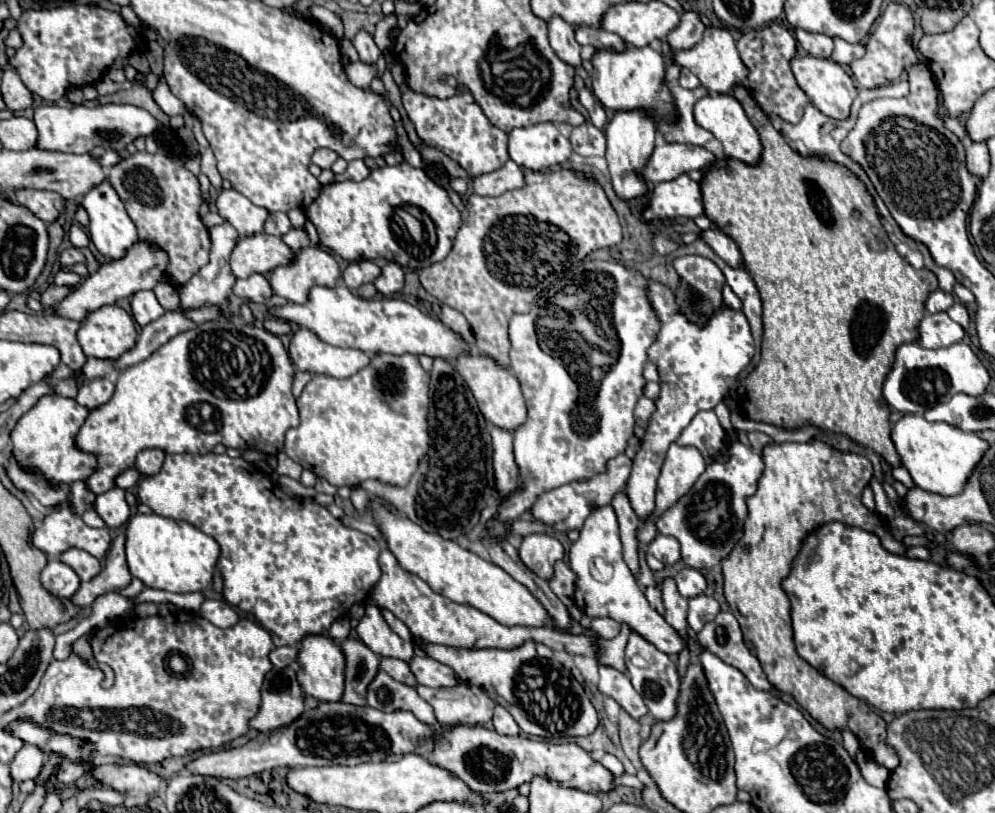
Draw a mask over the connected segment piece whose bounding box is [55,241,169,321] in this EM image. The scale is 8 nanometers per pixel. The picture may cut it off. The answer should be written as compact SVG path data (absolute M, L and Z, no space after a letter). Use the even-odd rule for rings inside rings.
M137 241L127 249L125 257L107 261L91 277L87 277L87 281L79 289L69 293L55 307L55 313L61 317L67 317L67 319L83 321L87 317L87 311L95 311L103 305L111 305L111 303L119 301L121 297L129 297L141 289L153 289L157 285L157 279L167 271L167 267L169 267L169 257L167 257L165 249L161 249L157 243Z

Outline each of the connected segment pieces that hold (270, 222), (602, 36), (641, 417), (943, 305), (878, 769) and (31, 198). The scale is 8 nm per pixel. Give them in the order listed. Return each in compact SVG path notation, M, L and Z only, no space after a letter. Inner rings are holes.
M279 211L279 213L269 213L267 223L265 223L265 233L281 237L281 235L285 235L289 229L291 229L291 223L289 223L289 217L287 217L285 213L281 213L281 211Z
M575 25L575 39L579 45L593 45L593 47L615 47L615 51L619 51L619 47L623 47L623 39L605 31L605 29L595 29L595 27L587 27L587 25Z
M639 397L637 405L635 405L635 423L637 423L639 427L647 427L653 409L655 409L655 403L653 403L651 399L647 399L647 397Z
M941 289L929 293L927 301L925 301L925 309L927 313L939 313L939 311L947 311L951 305L953 305L953 295L951 293L945 293Z
M859 747L857 751L857 763L859 763L859 769L861 769L861 775L867 783L875 785L875 787L885 787L887 785L887 779L889 779L889 769L879 765L865 749Z
M23 189L23 191L17 191L15 195L17 195L17 201L19 203L23 203L25 207L29 207L45 223L55 221L59 217L59 213L63 211L63 199L55 191Z

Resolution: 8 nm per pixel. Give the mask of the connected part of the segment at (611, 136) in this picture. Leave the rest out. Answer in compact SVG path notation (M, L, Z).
M633 109L633 111L617 111L605 129L605 135L607 135L607 155L605 157L607 157L609 171L611 171L611 183L613 183L615 193L625 201L647 193L647 185L637 175L637 171L643 167L643 163L647 163L655 147L657 127L659 127L659 121L653 115L647 115L647 111L643 109Z

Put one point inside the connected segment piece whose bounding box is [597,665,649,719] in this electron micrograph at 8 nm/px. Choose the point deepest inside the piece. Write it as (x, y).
(614, 683)

